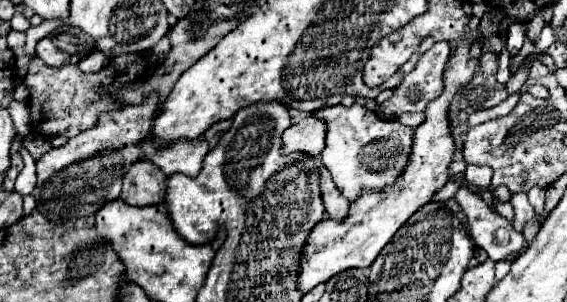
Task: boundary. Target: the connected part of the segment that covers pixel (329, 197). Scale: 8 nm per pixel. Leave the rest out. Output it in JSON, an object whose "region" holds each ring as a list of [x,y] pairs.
{"region":[[[321,166],[321,198],[325,212],[331,218],[345,218],[345,214],[349,212],[349,200],[343,194],[339,194],[335,182],[331,180],[329,170],[323,166]]]}

